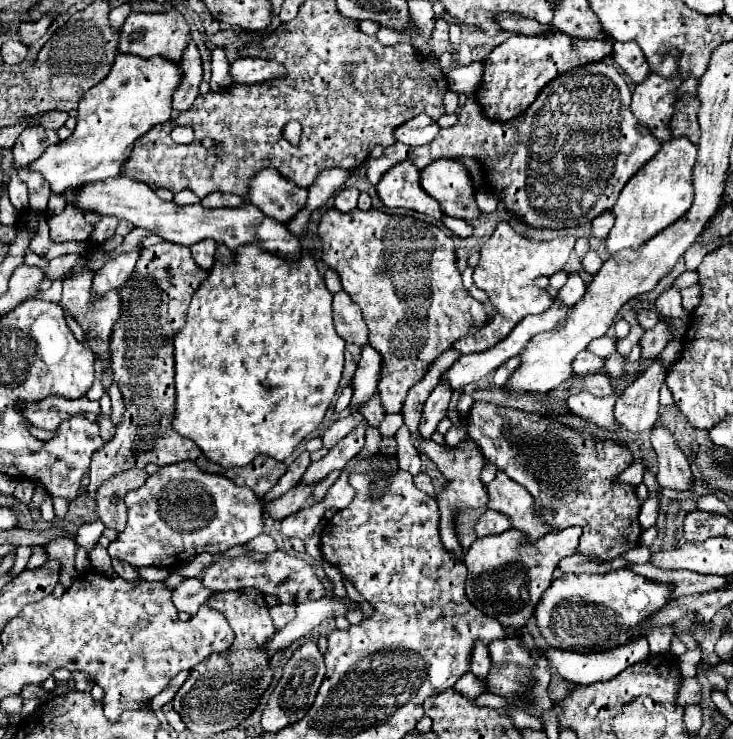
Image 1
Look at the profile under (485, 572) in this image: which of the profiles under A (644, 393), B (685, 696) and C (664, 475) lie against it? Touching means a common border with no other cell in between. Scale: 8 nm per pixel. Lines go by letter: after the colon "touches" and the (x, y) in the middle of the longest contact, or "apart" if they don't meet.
A: apart
B: apart
C: apart

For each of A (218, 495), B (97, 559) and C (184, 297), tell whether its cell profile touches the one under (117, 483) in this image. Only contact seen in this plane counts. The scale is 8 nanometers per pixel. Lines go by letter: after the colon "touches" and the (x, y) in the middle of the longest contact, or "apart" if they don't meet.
A: touches (126, 504)
B: apart
C: touches (116, 474)

